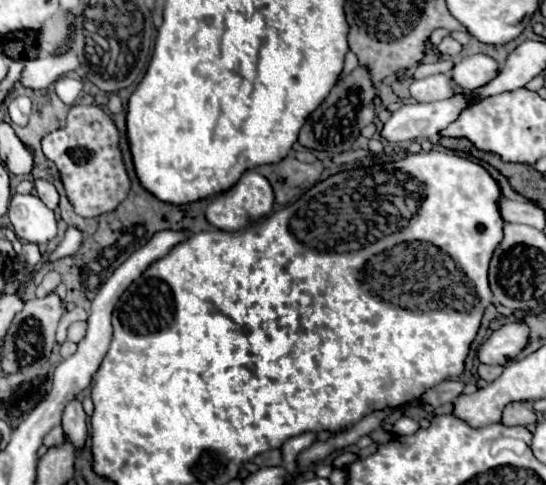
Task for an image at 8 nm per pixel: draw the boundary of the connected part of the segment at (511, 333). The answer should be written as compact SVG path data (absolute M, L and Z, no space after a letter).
M506 323L496 329L486 343L478 349L478 361L484 365L502 365L512 363L528 341L528 327L524 323Z

